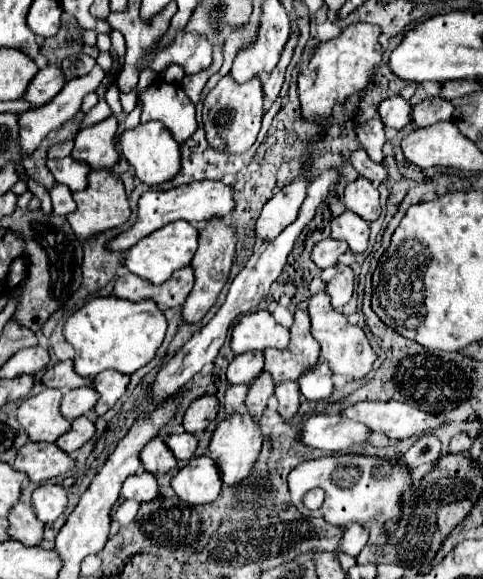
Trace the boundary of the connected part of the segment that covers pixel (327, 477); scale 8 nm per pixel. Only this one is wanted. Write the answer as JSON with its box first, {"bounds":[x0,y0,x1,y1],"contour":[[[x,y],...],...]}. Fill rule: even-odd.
{"bounds":[287,453,413,545],"contour":[[[357,453],[347,455],[331,455],[321,459],[311,459],[299,463],[287,477],[291,503],[307,517],[321,517],[331,525],[345,527],[349,523],[359,523],[369,531],[371,545],[385,545],[389,541],[389,533],[385,531],[385,523],[399,523],[401,519],[401,503],[413,491],[411,471],[403,461],[391,461],[381,457],[367,457]],[[321,487],[325,491],[325,501],[321,509],[309,511],[303,505],[303,495],[309,489]]]}

